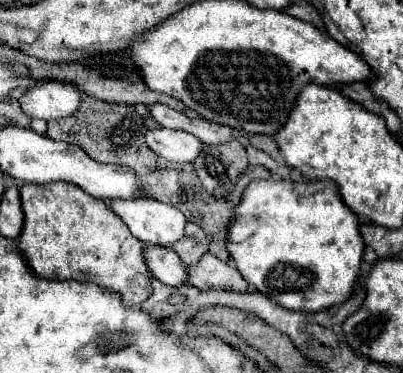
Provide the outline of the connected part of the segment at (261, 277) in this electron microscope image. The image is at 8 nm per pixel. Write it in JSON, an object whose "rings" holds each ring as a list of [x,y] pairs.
{"rings":[[[271,178],[249,182],[227,234],[227,250],[251,286],[289,310],[307,312],[319,312],[333,304],[343,304],[353,294],[363,248],[365,242],[359,234],[359,220],[351,210],[347,210],[345,202],[339,198],[335,182],[331,180],[305,180],[303,192],[301,182],[291,180]]]}

